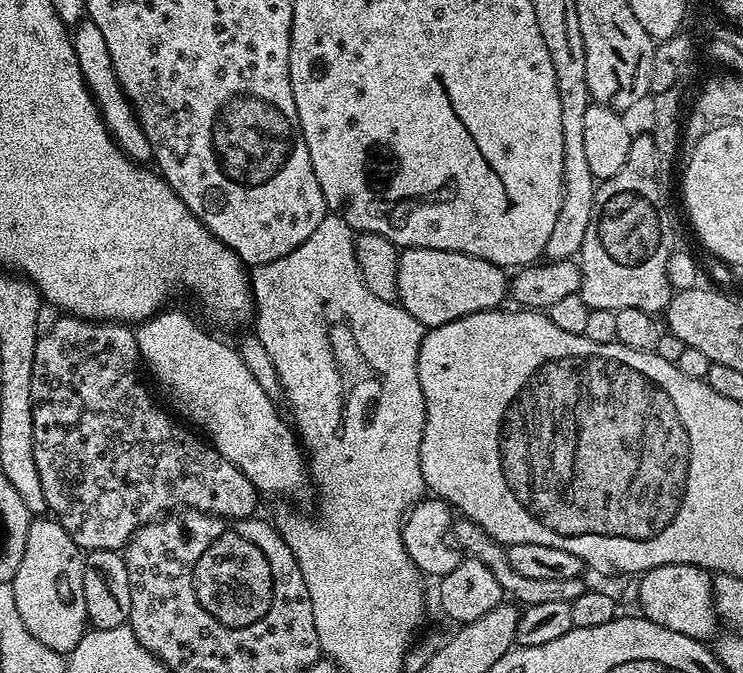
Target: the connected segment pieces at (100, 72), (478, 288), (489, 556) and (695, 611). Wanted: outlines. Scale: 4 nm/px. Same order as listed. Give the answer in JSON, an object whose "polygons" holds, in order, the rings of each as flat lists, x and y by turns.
{"polygons":[[[84,18,71,29,70,35,74,54,78,58,78,70,82,70,82,78,89,90,92,91,92,96,100,107,104,125,107,126,113,140,131,160,151,161,153,159,152,147,138,122,136,111,132,109,128,96,125,95,114,74,114,62,110,62,110,50,106,50,106,38,102,38,102,30,98,30,98,26,94,26,92,20]],[[405,248,400,252,396,299,401,308,418,318,425,330,466,318,466,314,489,312,492,308,501,307,509,292,509,277,505,269,494,262,450,250]],[[457,519,452,525,451,539,465,557,490,566,490,574,494,574,494,578,498,578,498,586,502,586,505,597,511,598,517,605,538,606,542,602,571,604,574,598,578,598,578,594,582,594,586,590,586,584,583,584,580,576,574,578,525,578,524,575,518,574,518,570,514,570,514,566,510,566,505,545,496,543,492,535,482,526,475,524,473,520]],[[667,564,652,568,639,577,640,585,636,588,639,615,666,630,704,640,718,625,716,604,712,601,713,579,713,573,707,568,693,564]]]}

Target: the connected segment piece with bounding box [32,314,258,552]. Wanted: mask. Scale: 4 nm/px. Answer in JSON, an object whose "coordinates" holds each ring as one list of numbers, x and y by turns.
{"coordinates":[[67,314,59,318,41,331,34,350,34,466,38,466,38,478,42,478,48,512,67,530,72,541,88,552,115,552,127,545,140,525,155,524,167,517,167,512,180,507,209,512,225,520,255,517,258,493,250,478,191,427,183,428,167,407,156,405,140,377,142,361,135,331,119,322,82,320]]}

